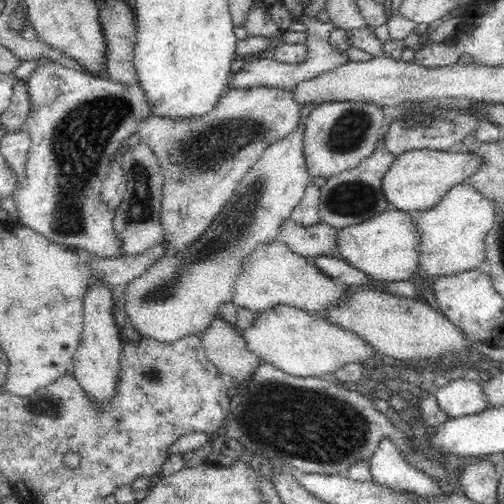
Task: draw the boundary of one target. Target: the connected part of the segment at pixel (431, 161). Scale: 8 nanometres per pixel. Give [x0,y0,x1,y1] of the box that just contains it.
[382,148,482,213]

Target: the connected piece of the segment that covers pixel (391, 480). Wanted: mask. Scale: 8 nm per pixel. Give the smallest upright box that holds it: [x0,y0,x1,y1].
[371,436,442,498]

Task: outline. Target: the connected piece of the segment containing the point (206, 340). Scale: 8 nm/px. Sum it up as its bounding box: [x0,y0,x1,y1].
[200,316,262,385]

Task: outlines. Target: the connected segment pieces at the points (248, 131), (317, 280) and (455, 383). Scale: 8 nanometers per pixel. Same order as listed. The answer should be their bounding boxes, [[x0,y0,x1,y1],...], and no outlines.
[[137,88,302,254],[233,239,352,319],[434,379,488,418]]

